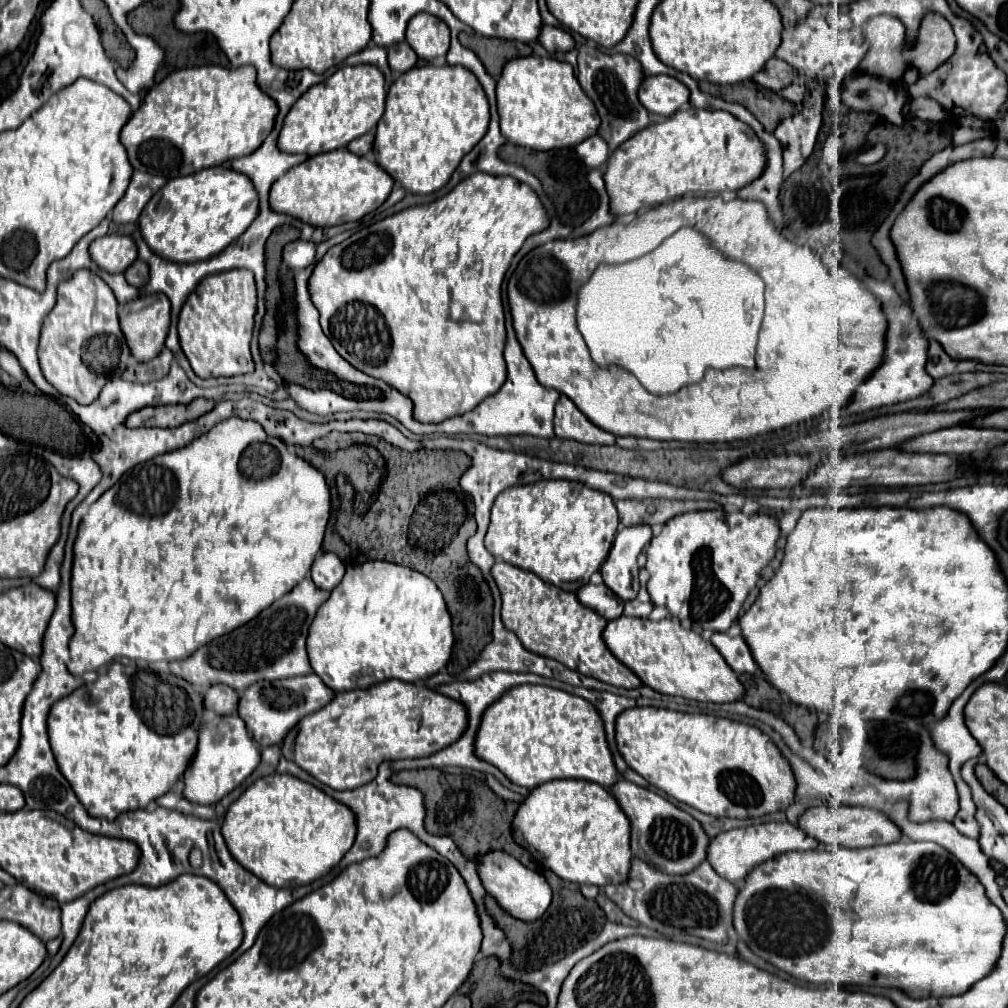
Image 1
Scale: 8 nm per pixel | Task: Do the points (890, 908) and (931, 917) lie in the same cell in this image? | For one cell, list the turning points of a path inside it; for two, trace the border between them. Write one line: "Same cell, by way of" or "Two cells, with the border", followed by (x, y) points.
Same cell, by way of (911, 908)

